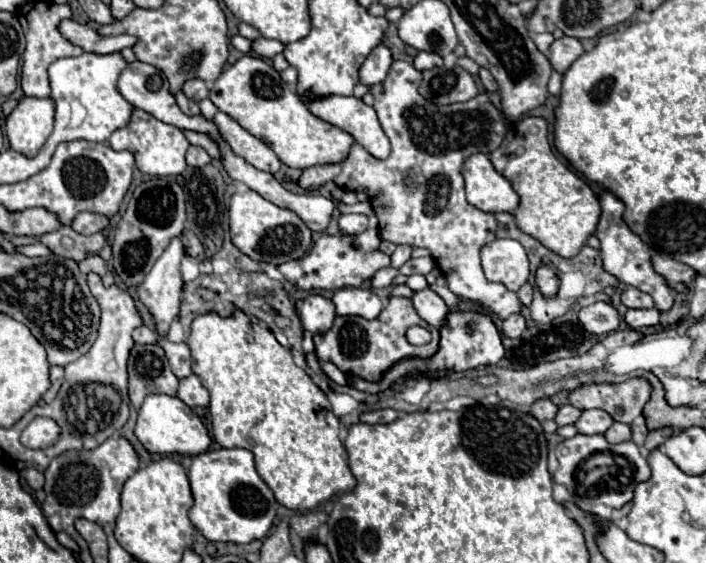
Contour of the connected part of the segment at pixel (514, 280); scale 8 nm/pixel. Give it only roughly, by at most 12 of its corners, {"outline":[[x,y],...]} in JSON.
{"outline":[[494,239],[480,255],[488,281],[518,291],[528,257],[516,239]]}

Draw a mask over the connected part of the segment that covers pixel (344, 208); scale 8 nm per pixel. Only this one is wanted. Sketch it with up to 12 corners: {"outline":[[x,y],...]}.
{"outline":[[338,203],[340,213],[372,215],[370,203],[344,205]]}

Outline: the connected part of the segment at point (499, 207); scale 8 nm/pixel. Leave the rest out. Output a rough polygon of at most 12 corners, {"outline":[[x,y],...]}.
{"outline":[[484,153],[464,163],[470,205],[514,213],[520,197]]}

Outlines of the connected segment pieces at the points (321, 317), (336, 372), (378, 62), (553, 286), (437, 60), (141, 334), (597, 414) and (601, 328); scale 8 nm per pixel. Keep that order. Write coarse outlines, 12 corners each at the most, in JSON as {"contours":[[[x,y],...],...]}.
{"contours":[[[318,293],[302,301],[306,331],[328,331],[336,317],[334,303]],[[322,361],[324,371],[334,383],[346,385],[346,377],[334,363]],[[386,43],[376,45],[360,67],[366,85],[384,81],[392,51]],[[540,265],[536,285],[546,297],[558,293],[558,275],[552,267]],[[420,51],[414,57],[414,67],[420,71],[440,67],[442,57]],[[144,327],[132,333],[136,343],[152,343],[158,341],[152,329]],[[588,409],[576,429],[584,435],[606,433],[614,419],[606,411]],[[598,301],[580,309],[580,323],[592,335],[618,329],[620,313]]]}

